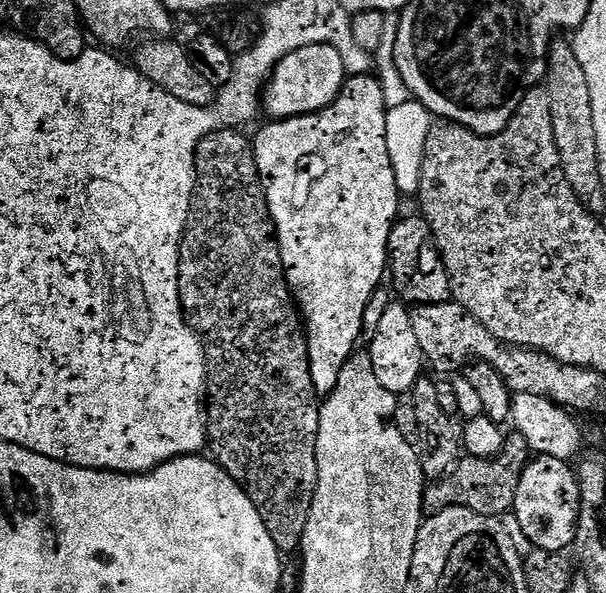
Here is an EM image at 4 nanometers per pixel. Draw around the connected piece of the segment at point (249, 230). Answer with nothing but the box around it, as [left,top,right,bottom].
[179,126,321,553]

